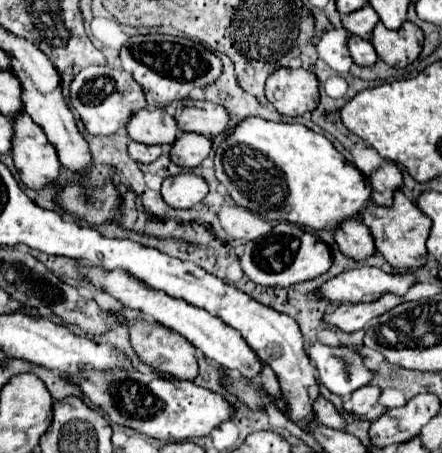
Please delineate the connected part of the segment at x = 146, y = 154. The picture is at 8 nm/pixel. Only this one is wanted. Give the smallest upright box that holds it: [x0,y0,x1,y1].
[128,142,162,164]

